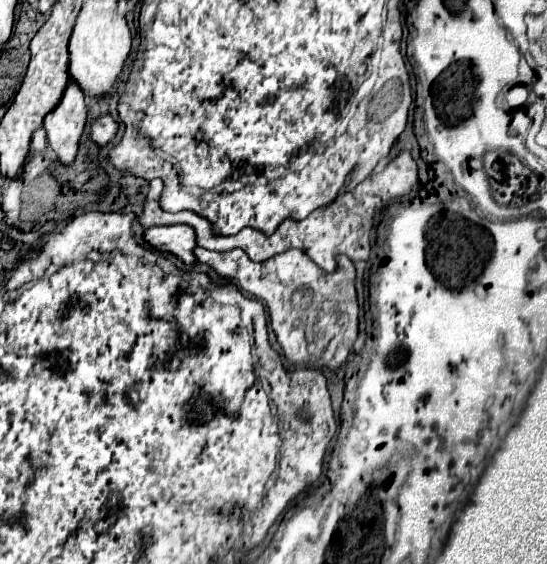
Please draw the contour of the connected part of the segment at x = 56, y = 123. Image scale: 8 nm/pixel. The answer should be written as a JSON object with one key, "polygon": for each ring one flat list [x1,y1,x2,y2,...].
{"polygon":[[71,81,65,89,61,103,43,121,49,147,55,151,57,159,63,165,73,165,73,161,77,159,85,123,87,123,85,95]]}

